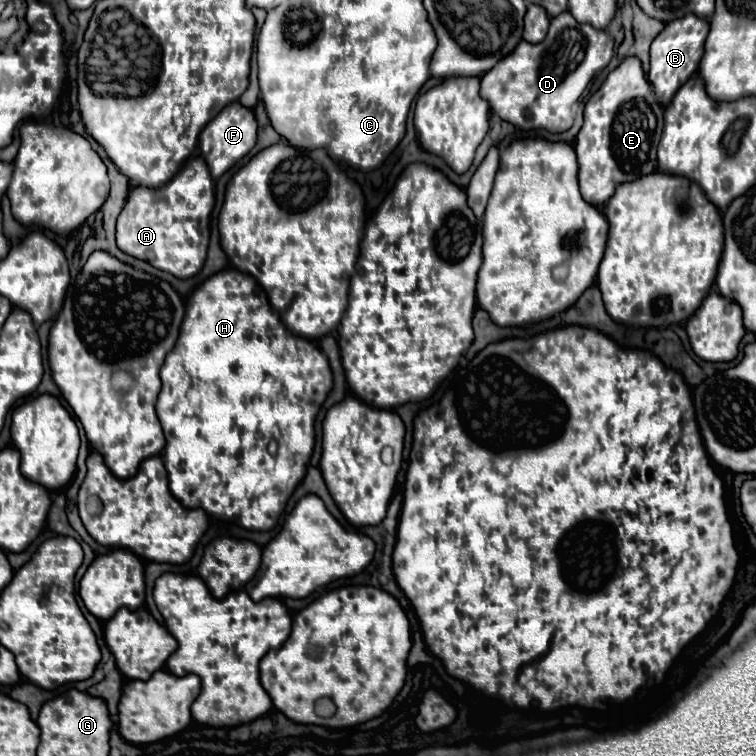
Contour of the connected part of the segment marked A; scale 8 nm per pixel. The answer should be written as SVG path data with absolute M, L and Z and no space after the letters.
M191 158L185 168L161 188L133 188L117 220L117 246L177 278L197 274L209 246L209 216L213 210L213 180L203 158Z

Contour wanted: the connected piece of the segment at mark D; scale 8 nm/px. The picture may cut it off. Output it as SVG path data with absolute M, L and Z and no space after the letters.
M561 12L559 16L551 18L549 34L545 36L543 42L527 44L525 40L521 40L515 52L511 52L511 56L499 60L499 64L495 64L495 68L491 68L491 72L487 72L481 78L481 96L483 100L489 102L491 110L499 118L511 122L521 130L545 128L549 132L565 132L573 126L571 116L573 102L579 100L589 80L609 64L611 56L613 56L613 38L605 30L595 30L589 24L579 24L569 12Z

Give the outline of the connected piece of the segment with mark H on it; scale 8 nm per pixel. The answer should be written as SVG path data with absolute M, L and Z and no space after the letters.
M225 268L217 274L213 274L211 278L207 278L189 298L187 312L185 312L181 332L179 332L179 340L177 340L175 348L167 354L165 364L160 369L160 378L163 388L159 392L155 409L163 432L165 432L165 440L167 440L163 458L165 458L165 468L169 474L169 490L173 492L173 496L185 508L203 508L207 514L213 514L213 516L241 518L243 526L249 530L275 528L289 496L293 494L293 490L301 482L301 478L305 476L307 462L311 466L319 466L322 451L313 449L313 444L315 444L313 422L315 422L315 416L317 416L321 404L327 398L327 390L331 390L331 386L333 386L333 376L331 376L327 356L313 342L309 342L303 336L297 336L285 328L285 324L279 320L279 316L273 312L273 308L267 300L267 294L263 292L263 288L257 288L257 282L251 276L239 272L237 268Z

